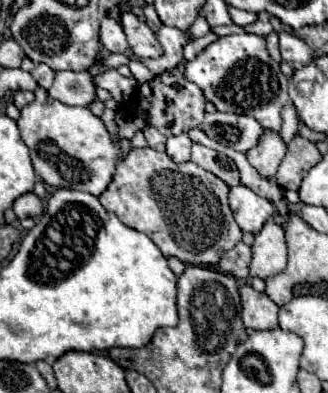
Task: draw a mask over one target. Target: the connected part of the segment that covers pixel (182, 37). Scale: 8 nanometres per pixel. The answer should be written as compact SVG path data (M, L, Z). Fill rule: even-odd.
M161 26L157 32L157 40L161 42L164 50L163 55L157 59L142 59L136 57L132 52L128 51L127 56L130 60L142 62L153 74L158 76L166 71L171 71L177 67L183 60L183 48L190 41L187 31L179 30L179 28L171 28L171 26Z

